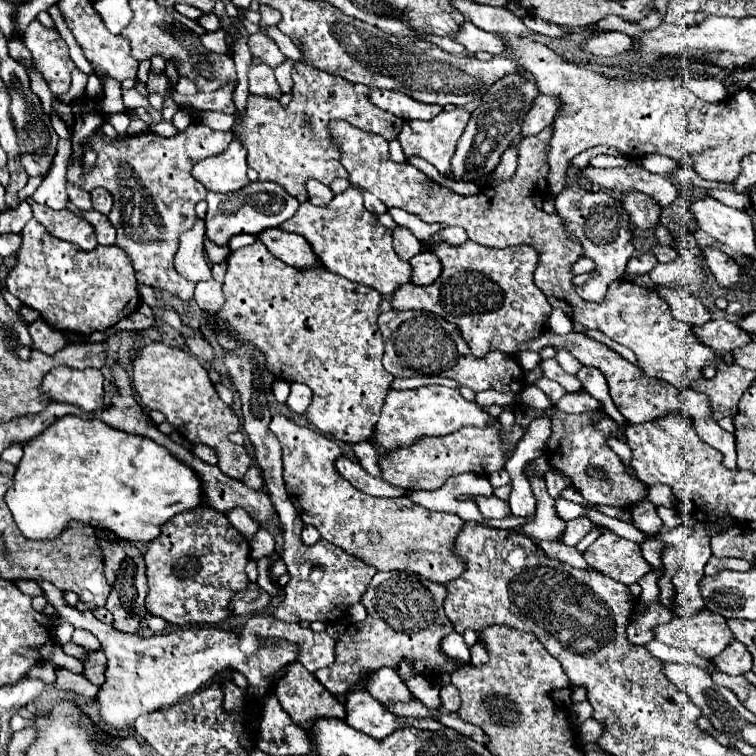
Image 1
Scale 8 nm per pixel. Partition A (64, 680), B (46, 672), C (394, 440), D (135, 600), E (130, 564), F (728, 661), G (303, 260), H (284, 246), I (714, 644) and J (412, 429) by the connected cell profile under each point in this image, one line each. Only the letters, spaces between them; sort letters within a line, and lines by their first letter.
A
B
C J
D E
F
G H
I

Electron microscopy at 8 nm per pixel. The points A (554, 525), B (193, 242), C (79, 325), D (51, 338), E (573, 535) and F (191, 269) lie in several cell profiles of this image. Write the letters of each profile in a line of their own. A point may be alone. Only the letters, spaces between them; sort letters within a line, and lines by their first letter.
A
B F
C
D
E

